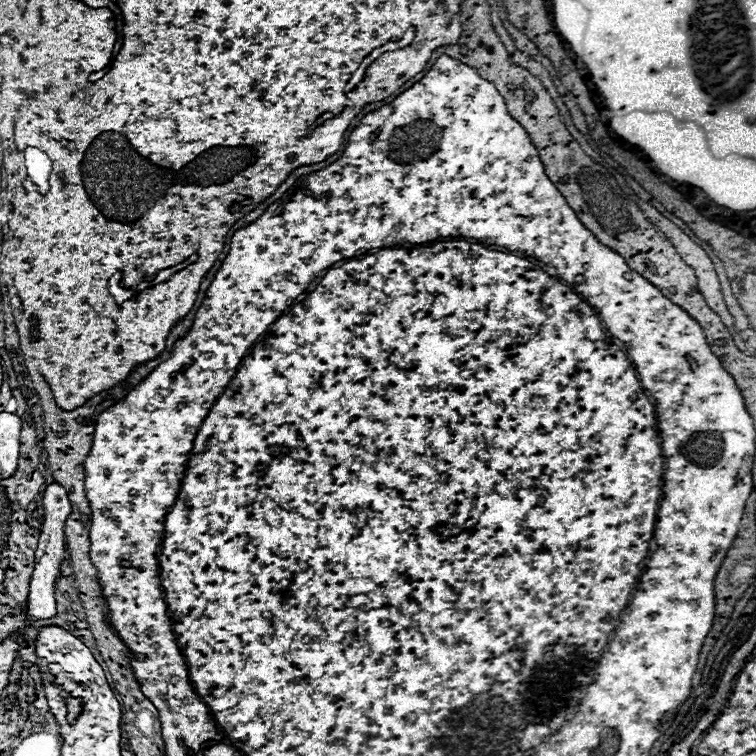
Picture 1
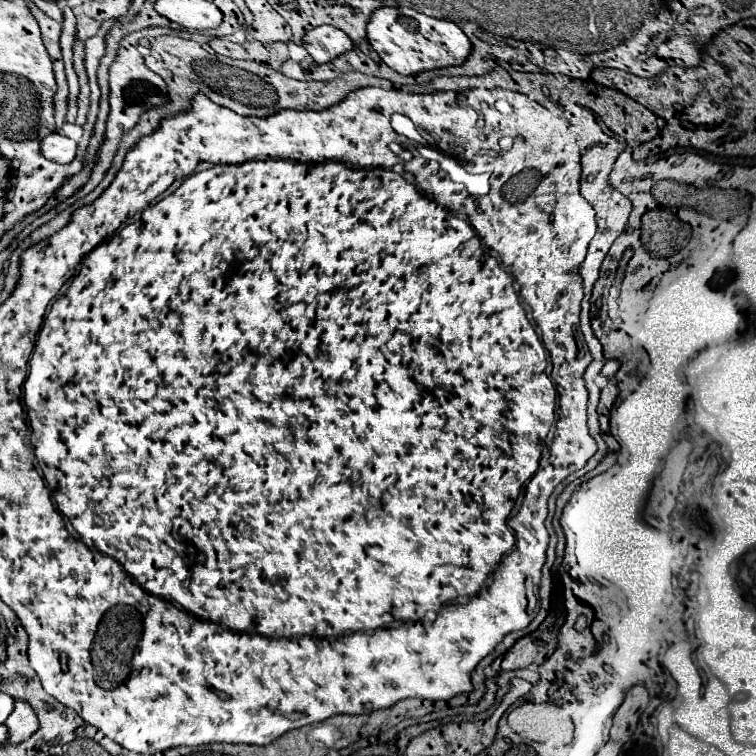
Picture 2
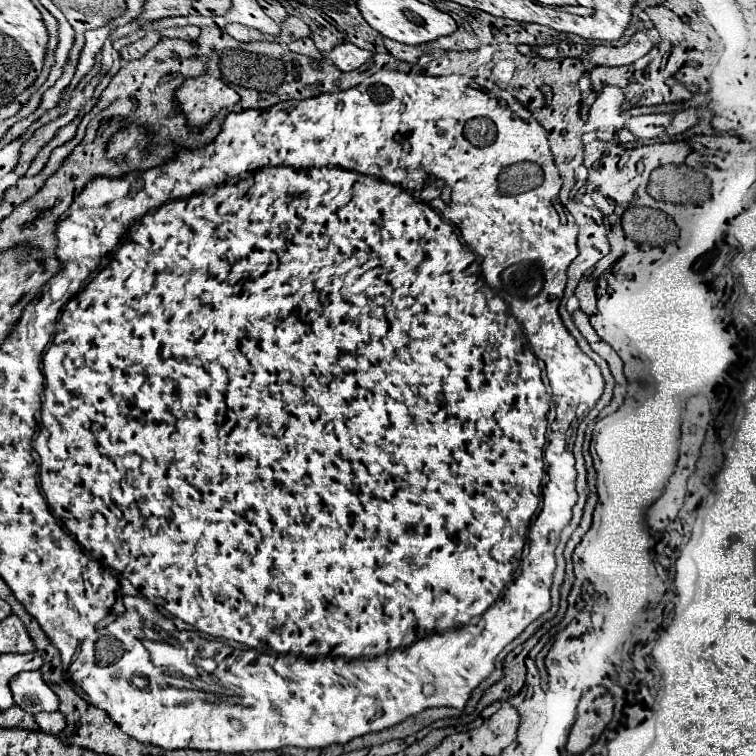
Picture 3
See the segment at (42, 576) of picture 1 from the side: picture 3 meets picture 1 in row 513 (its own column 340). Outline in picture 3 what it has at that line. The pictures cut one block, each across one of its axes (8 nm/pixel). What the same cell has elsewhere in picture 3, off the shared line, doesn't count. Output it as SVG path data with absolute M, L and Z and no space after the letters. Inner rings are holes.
M344 42L344 44L334 46L330 52L324 52L322 56L324 56L326 60L330 60L336 68L348 72L348 70L356 70L356 68L358 68L360 64L364 64L372 54L374 54L374 52L370 52L370 50L362 50L362 48L358 48L358 46L350 44L350 42Z

